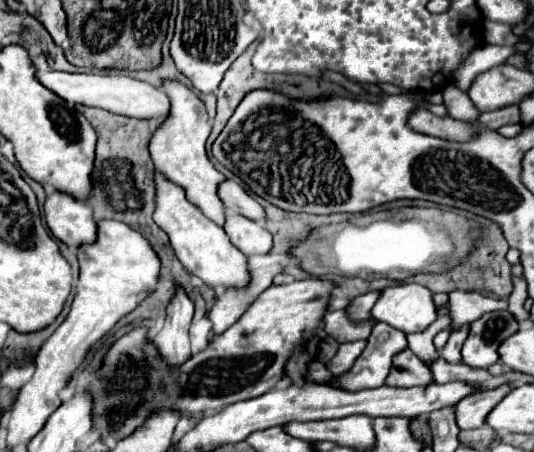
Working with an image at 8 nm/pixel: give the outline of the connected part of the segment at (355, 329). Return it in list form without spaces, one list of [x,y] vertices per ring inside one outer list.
[[[336,310],[336,312],[326,312],[324,314],[324,334],[332,336],[338,342],[350,342],[350,340],[366,340],[370,336],[370,330],[376,322],[366,320],[366,322],[350,322],[346,318],[346,312]]]

